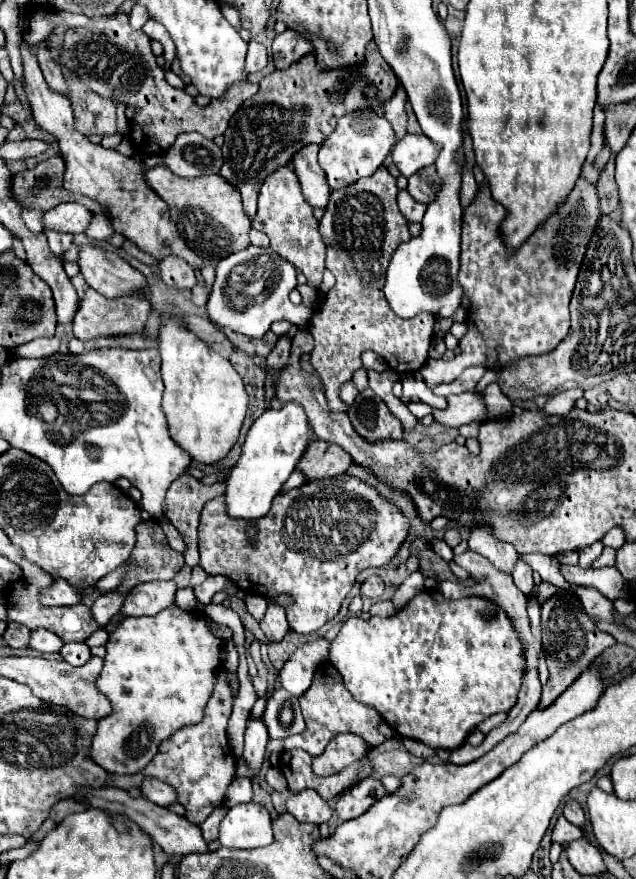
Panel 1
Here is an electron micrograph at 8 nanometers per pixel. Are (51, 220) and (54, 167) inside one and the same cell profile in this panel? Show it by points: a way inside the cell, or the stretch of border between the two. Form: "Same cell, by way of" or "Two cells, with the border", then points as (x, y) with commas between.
Two cells, with the border (44, 212), (53, 209), (54, 207), (56, 207), (56, 205), (60, 205), (60, 203), (74, 202), (85, 205), (88, 209), (92, 210), (93, 214)

